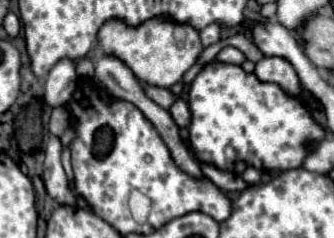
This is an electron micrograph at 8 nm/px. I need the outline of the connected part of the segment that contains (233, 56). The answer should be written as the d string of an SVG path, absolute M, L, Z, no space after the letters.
M228 46L228 48L220 50L220 52L218 52L218 56L216 56L214 60L224 62L224 64L236 64L236 66L240 66L240 64L246 60L246 56L244 56L244 54L242 54L238 48Z

